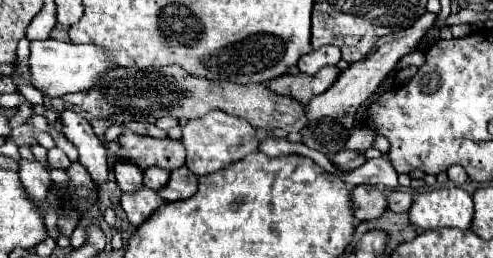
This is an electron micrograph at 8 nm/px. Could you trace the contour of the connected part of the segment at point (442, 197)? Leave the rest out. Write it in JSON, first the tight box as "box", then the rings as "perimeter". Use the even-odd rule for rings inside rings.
{"box":[409,187,473,229],"perimeter":[[[443,187],[421,193],[409,209],[409,221],[419,229],[457,227],[469,229],[473,219],[473,199],[461,187]]]}

